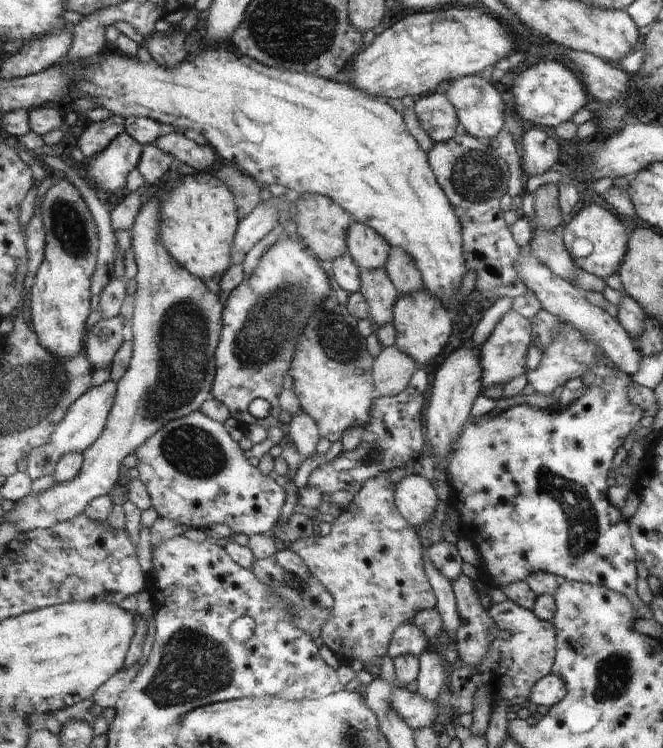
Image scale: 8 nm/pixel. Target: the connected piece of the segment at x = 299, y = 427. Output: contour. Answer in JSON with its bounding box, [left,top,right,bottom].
[288,412,322,458]

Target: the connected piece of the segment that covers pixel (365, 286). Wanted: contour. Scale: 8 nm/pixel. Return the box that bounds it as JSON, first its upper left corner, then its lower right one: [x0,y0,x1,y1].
[361,268,400,325]

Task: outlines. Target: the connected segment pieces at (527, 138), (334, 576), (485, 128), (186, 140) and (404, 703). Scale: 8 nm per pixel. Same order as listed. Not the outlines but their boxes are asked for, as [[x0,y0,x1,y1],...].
[[522,126,560,176],[289,472,438,678],[446,74,505,140],[154,133,217,172],[393,687,438,729]]

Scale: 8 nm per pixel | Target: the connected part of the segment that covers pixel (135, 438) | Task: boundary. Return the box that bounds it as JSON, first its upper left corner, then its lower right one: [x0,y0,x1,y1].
[5,194,225,532]

